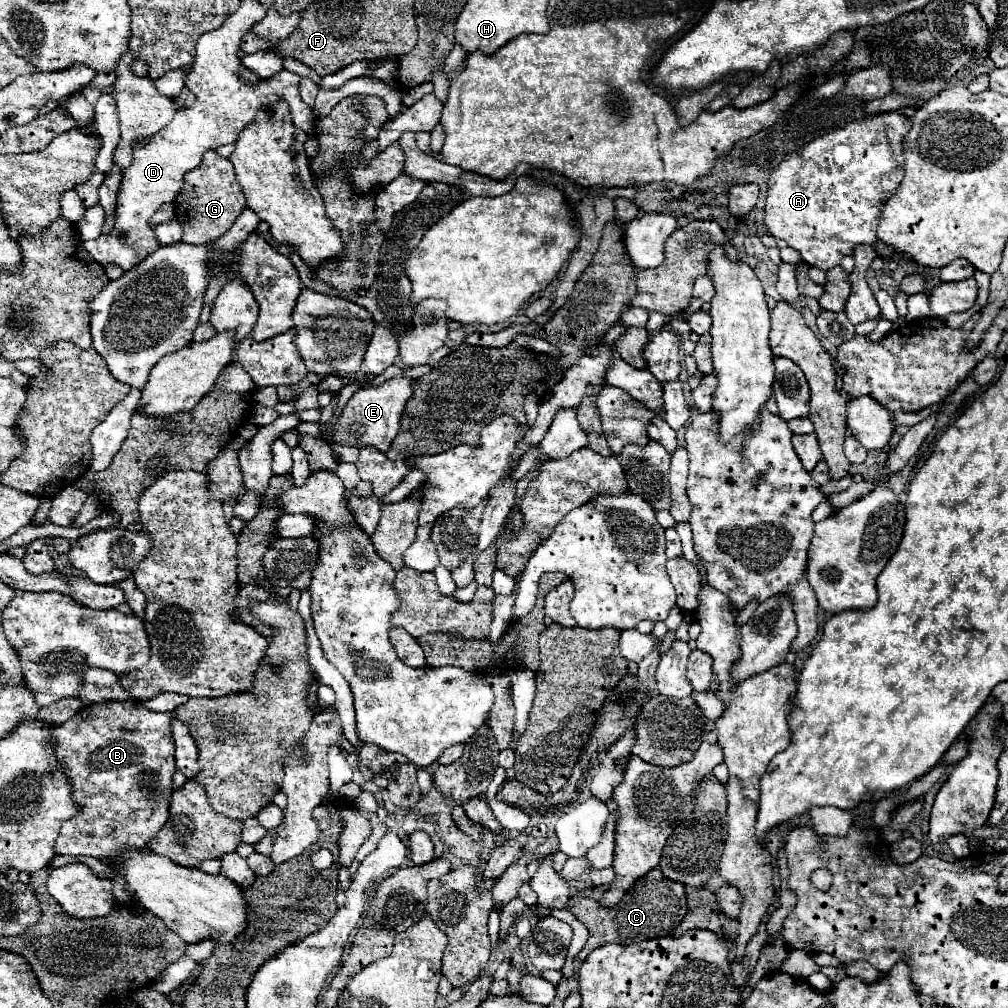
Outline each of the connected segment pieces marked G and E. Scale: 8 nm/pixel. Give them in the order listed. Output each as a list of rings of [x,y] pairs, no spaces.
[[[208,150],[202,156],[202,164],[184,176],[184,188],[174,200],[176,220],[182,226],[182,240],[188,244],[208,244],[220,238],[236,220],[238,212],[246,206],[244,194],[236,184],[232,162],[222,158],[216,150]]]
[[[396,376],[386,380],[380,386],[366,386],[354,392],[354,396],[348,400],[346,408],[342,410],[338,418],[338,426],[332,430],[328,426],[320,428],[320,432],[330,432],[338,444],[348,444],[348,446],[374,446],[378,450],[388,452],[392,440],[400,432],[400,420],[404,414],[406,402],[412,398],[412,382],[404,376]]]

